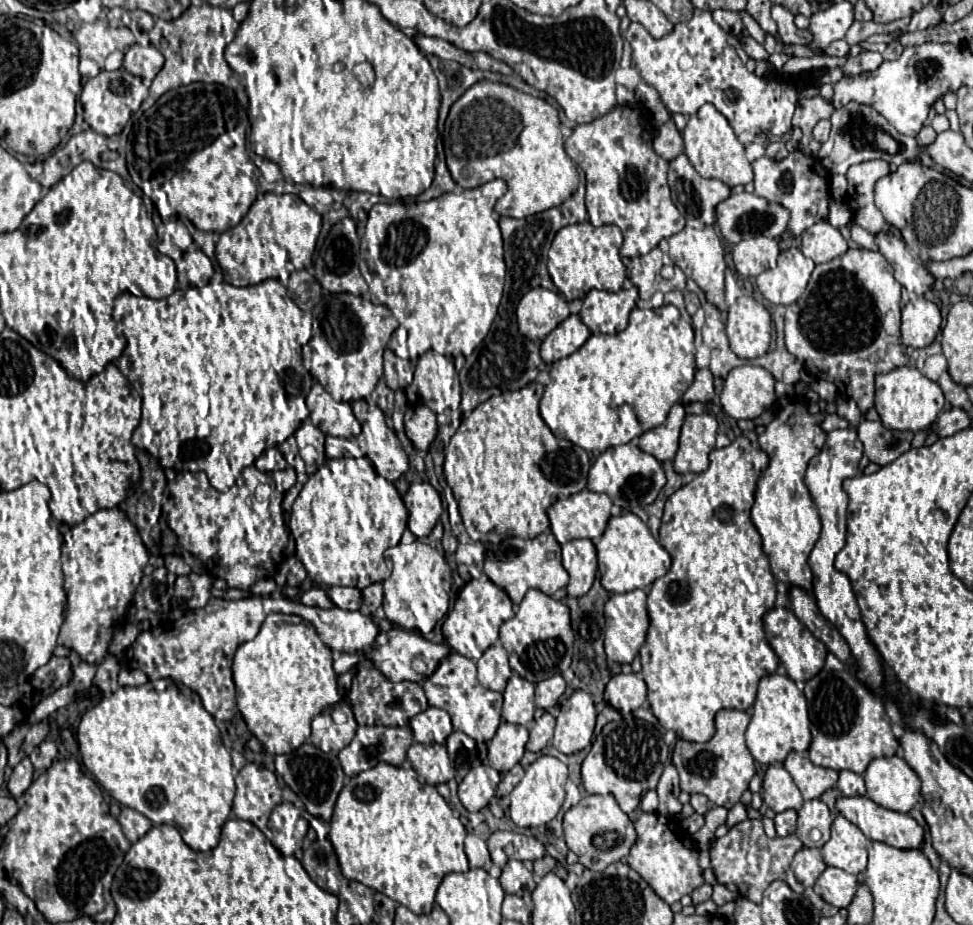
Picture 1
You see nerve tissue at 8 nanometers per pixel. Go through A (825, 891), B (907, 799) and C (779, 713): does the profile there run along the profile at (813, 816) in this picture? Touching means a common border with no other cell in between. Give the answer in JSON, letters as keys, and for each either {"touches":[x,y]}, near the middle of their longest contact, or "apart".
{"A":"apart","B":"apart","C":"apart"}

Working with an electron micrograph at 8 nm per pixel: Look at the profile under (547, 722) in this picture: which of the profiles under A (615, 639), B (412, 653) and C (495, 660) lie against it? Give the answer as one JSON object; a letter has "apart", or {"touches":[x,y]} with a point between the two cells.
{"A":"apart","B":"apart","C":"apart"}

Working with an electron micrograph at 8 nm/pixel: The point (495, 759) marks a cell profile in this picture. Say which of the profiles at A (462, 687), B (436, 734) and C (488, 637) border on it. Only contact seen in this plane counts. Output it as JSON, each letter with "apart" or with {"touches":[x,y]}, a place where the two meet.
{"A":{"touches":[495,732]},"B":"apart","C":"apart"}

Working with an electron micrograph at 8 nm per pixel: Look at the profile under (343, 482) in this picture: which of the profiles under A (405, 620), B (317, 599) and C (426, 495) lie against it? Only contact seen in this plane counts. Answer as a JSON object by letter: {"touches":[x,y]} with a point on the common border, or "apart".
{"A":{"touches":[386,550]},"B":{"touches":[319,585]},"C":{"touches":[406,510]}}

